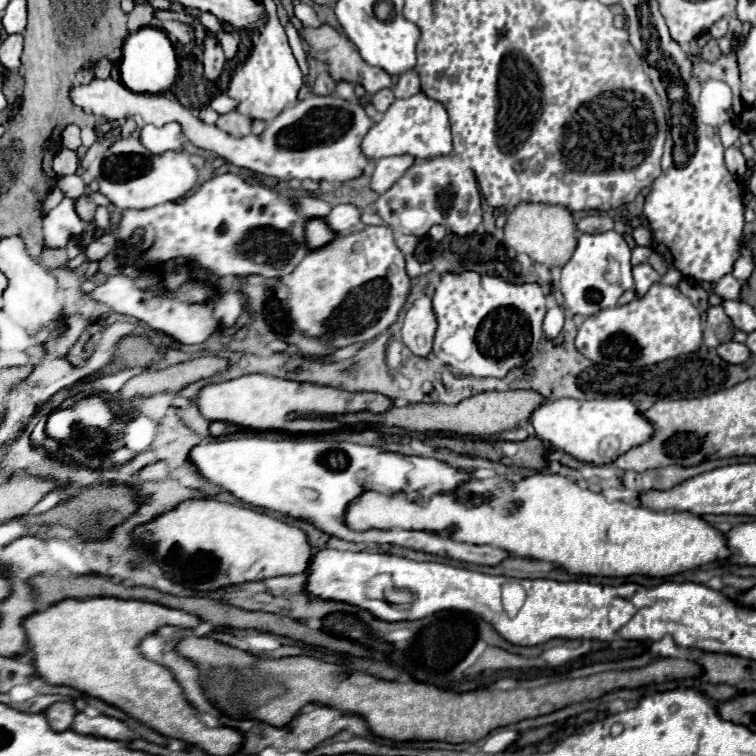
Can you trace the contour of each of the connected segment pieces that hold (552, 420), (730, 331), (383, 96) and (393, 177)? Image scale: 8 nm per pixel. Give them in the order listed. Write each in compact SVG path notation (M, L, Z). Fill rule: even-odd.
M560 398L538 406L528 422L532 424L536 436L548 444L550 450L562 450L580 462L590 464L610 464L620 454L634 446L646 442L654 428L638 414L638 408L628 398L604 398L604 400L572 400Z
M712 306L708 308L708 318L704 326L704 346L716 348L728 340L732 340L736 328L732 326L732 320L726 316L722 306Z
M390 88L386 90L380 90L376 94L372 94L372 100L370 100L378 112L386 112L390 108L390 104L394 102L394 92Z
M410 154L380 158L372 172L372 180L370 180L372 190L384 194L388 188L392 188L392 184L396 184L396 180L400 180L400 176L404 176L404 172L414 164L414 160L416 158Z

